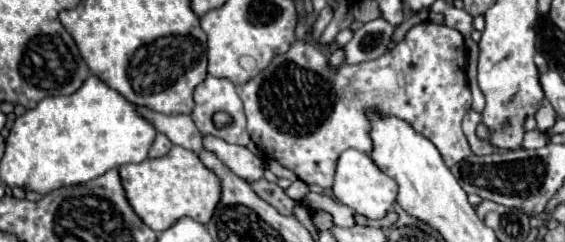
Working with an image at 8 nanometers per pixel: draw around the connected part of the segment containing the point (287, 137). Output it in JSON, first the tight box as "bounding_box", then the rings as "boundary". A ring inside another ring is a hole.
{"bounding_box":[236,21,472,189],"boundary":[[[424,21],[424,23],[414,25],[414,27],[406,33],[406,37],[404,37],[398,45],[394,45],[392,51],[386,51],[386,53],[380,55],[378,59],[362,61],[362,63],[358,63],[358,65],[340,65],[338,69],[332,69],[332,67],[330,67],[330,63],[328,63],[328,59],[326,59],[326,55],[324,55],[322,51],[318,51],[318,49],[312,47],[312,45],[306,45],[304,41],[296,41],[296,43],[290,47],[290,51],[286,51],[284,55],[276,55],[276,59],[274,59],[260,75],[256,75],[254,79],[250,79],[246,85],[238,85],[236,91],[238,91],[238,95],[240,95],[242,103],[244,103],[244,111],[246,111],[246,117],[248,117],[248,135],[250,135],[250,139],[258,145],[258,149],[262,149],[264,155],[276,159],[282,167],[294,171],[296,177],[302,179],[302,181],[308,183],[308,185],[320,185],[320,187],[324,187],[324,189],[332,187],[336,163],[338,163],[338,157],[340,157],[342,151],[346,151],[346,149],[358,149],[358,151],[362,151],[362,153],[370,153],[370,151],[372,151],[370,123],[368,123],[368,117],[366,117],[368,109],[380,111],[380,113],[386,115],[386,117],[398,117],[398,119],[406,121],[408,125],[412,125],[416,133],[420,133],[422,137],[430,139],[430,141],[436,145],[436,149],[440,151],[440,155],[442,155],[446,167],[452,167],[452,165],[460,163],[462,159],[466,159],[466,157],[472,153],[472,151],[470,151],[470,145],[468,145],[468,141],[466,141],[466,137],[464,137],[464,133],[462,133],[462,127],[460,127],[464,115],[466,115],[466,113],[470,111],[470,107],[472,107],[472,95],[470,95],[468,79],[466,79],[466,47],[464,47],[464,37],[462,37],[456,29],[450,29],[450,27],[446,27],[446,25],[438,25],[438,23],[432,23],[432,21]]]}

